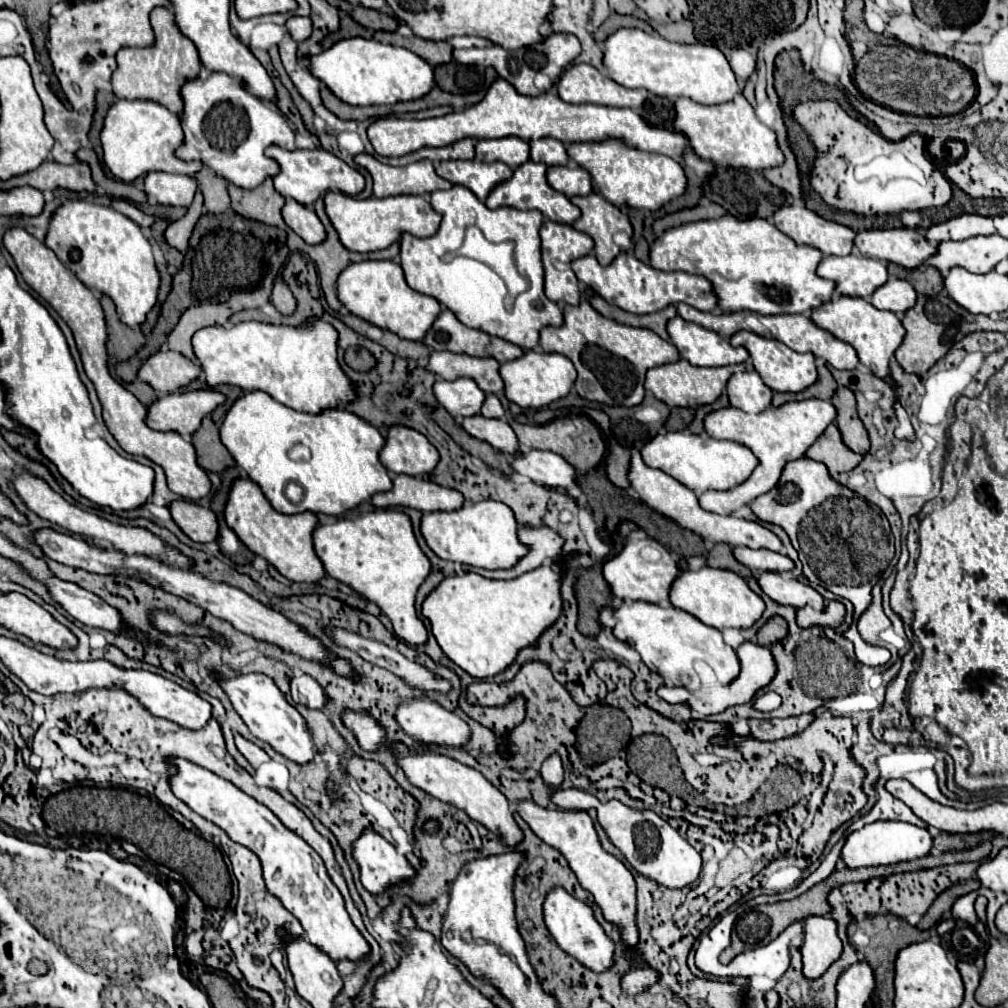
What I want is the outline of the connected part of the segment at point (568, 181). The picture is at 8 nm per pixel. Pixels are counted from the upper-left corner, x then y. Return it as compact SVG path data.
M549 167L547 169L547 181L549 185L567 195L567 197L573 197L573 195L589 195L591 193L591 179L589 179L589 173L581 167Z

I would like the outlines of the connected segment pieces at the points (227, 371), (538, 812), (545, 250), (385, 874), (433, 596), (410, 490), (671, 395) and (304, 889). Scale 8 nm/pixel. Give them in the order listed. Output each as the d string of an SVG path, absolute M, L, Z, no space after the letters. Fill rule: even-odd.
M309 319L303 329L259 321L243 321L231 327L205 327L193 335L191 343L209 387L227 383L237 385L243 391L259 389L269 393L279 403L305 413L319 413L321 409L337 407L337 403L347 403L355 397L353 383L345 377L337 363L337 331L319 319Z
M521 801L517 805L517 811L529 823L529 827L533 829L533 833L539 839L543 839L547 845L555 847L557 851L561 851L565 855L565 859L569 861L569 867L575 871L581 887L593 895L595 903L603 911L603 917L619 929L621 941L625 943L625 957L629 961L629 969L621 975L621 987L625 989L625 993L637 995L637 993L643 993L645 989L653 989L653 985L657 985L661 975L657 969L647 965L641 959L641 955L637 953L639 933L637 933L637 925L635 925L635 913L637 913L635 879L633 879L631 871L619 859L615 859L601 847L591 817L585 811L545 809L545 807L535 805L533 801Z
M545 219L541 227L541 253L543 253L543 267L545 267L545 295L547 299L555 303L567 303L577 305L579 303L579 289L577 289L577 277L569 269L571 261L583 255L589 255L593 251L593 239L581 231L575 231L571 225L555 223Z
M365 831L355 841L353 857L363 869L361 881L371 895L381 895L387 887L405 885L413 879L413 865L375 831Z
M545 563L517 579L497 581L477 573L461 573L445 577L423 601L421 613L431 623L443 653L475 679L485 679L507 669L517 651L533 645L537 637L561 613L561 569Z
M397 475L393 489L377 493L373 505L379 509L387 507L413 507L417 511L455 511L463 503L463 495L455 489L439 487L433 481L423 481L411 475Z
M679 359L675 363L659 365L647 371L645 375L645 389L651 391L657 399L667 403L669 407L699 407L713 403L725 389L727 379L735 371L743 371L743 365L727 365L727 367L693 367L689 361Z
M167 757L165 763L175 769L175 773L169 775L173 795L207 821L219 825L235 843L245 845L259 857L269 893L277 895L283 907L299 919L307 941L313 941L321 953L329 953L333 963L343 959L357 963L371 953L369 943L351 923L343 897L329 879L321 857L299 835L289 831L265 805L257 803L253 797L245 795L233 783L217 777L215 773L181 757Z

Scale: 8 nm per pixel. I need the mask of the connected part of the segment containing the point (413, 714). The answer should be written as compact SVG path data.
M411 699L399 705L395 713L401 729L417 743L439 747L465 747L471 737L469 725L441 705L423 699Z

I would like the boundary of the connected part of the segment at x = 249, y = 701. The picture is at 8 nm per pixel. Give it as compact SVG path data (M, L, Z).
M259 673L237 675L235 679L221 681L221 687L229 695L235 711L241 715L241 719L247 723L249 731L257 739L269 743L277 753L299 765L307 765L309 761L315 759L315 741L307 727L307 721L293 705L287 703L287 699L283 697L283 693L279 691L271 677Z

